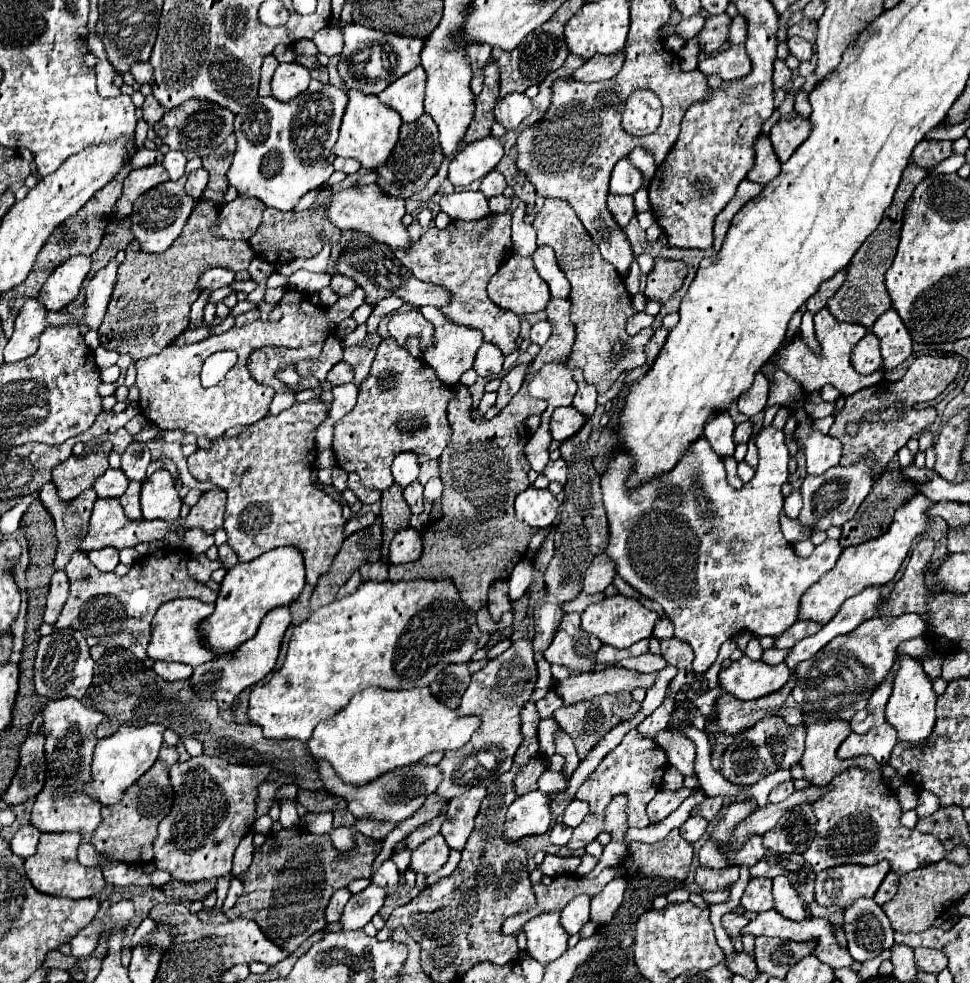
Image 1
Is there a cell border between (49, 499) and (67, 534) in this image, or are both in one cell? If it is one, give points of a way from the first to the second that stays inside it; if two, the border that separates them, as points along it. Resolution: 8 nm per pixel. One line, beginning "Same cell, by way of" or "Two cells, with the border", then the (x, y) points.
Same cell, by way of (65, 534)

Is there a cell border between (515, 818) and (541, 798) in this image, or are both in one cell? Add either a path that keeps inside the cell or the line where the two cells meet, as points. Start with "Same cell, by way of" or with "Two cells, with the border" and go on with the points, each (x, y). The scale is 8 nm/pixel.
Same cell, by way of (532, 815)

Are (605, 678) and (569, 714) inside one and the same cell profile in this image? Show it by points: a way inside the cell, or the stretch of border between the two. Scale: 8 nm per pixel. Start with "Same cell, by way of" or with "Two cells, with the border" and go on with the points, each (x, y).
Two cells, with the border (564, 705), (573, 705), (586, 699), (593, 699), (594, 697), (601, 697), (610, 693), (619, 693), (620, 691), (630, 692)

